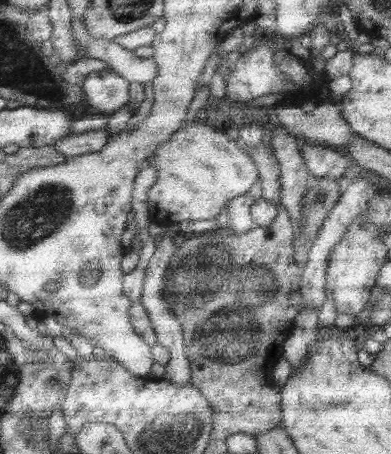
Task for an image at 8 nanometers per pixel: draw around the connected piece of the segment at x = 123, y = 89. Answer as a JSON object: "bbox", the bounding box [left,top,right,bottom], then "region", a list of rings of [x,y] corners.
{"bbox":[81,68,130,115],"region":[[[106,68],[87,75],[81,90],[88,106],[111,115],[129,102],[130,85],[130,81]]]}

